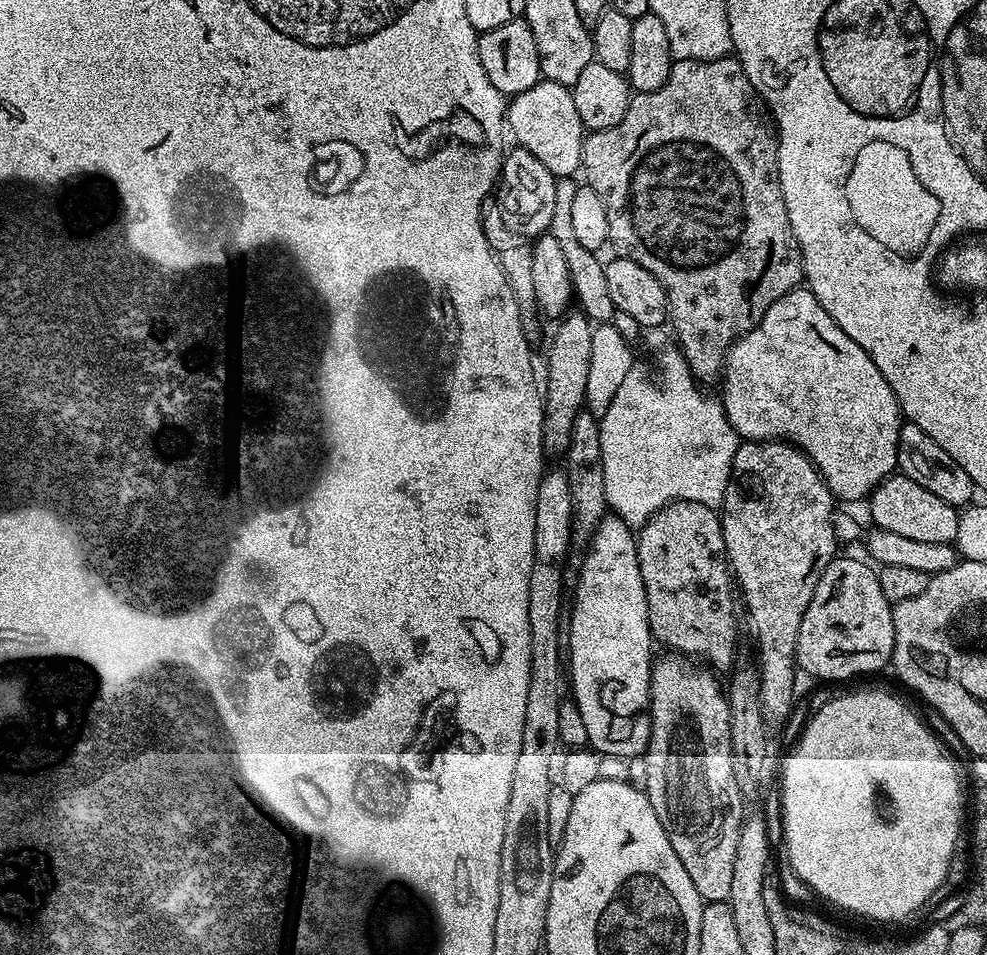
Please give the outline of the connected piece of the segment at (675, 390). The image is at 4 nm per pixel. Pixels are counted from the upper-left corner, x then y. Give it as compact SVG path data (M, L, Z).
M677 347L664 349L658 356L656 378L648 378L640 364L633 365L610 406L601 416L603 477L609 509L633 526L642 526L659 509L674 500L700 501L717 509L724 502L732 473L734 454L742 440L726 418L723 405L708 402Z

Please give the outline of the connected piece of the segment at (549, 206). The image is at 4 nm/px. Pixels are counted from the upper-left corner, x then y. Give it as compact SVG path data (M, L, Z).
M512 146L507 149L503 164L500 165L500 179L498 184L498 203L502 214L506 218L506 226L510 226L510 230L514 230L518 234L535 238L541 236L544 232L549 231L554 218L554 202L556 201L556 182L557 177L550 174L550 170L546 170L546 166L542 166L542 162L538 162L538 158L534 158L534 154L530 154L530 150L519 146Z

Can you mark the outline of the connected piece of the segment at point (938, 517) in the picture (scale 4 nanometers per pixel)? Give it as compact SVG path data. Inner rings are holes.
M899 474L886 477L872 491L867 504L868 512L872 515L871 523L875 527L891 530L894 534L903 534L906 538L915 538L918 542L952 544L958 534L960 512L953 505L942 502L938 494L930 494L930 490L922 490L918 482Z

